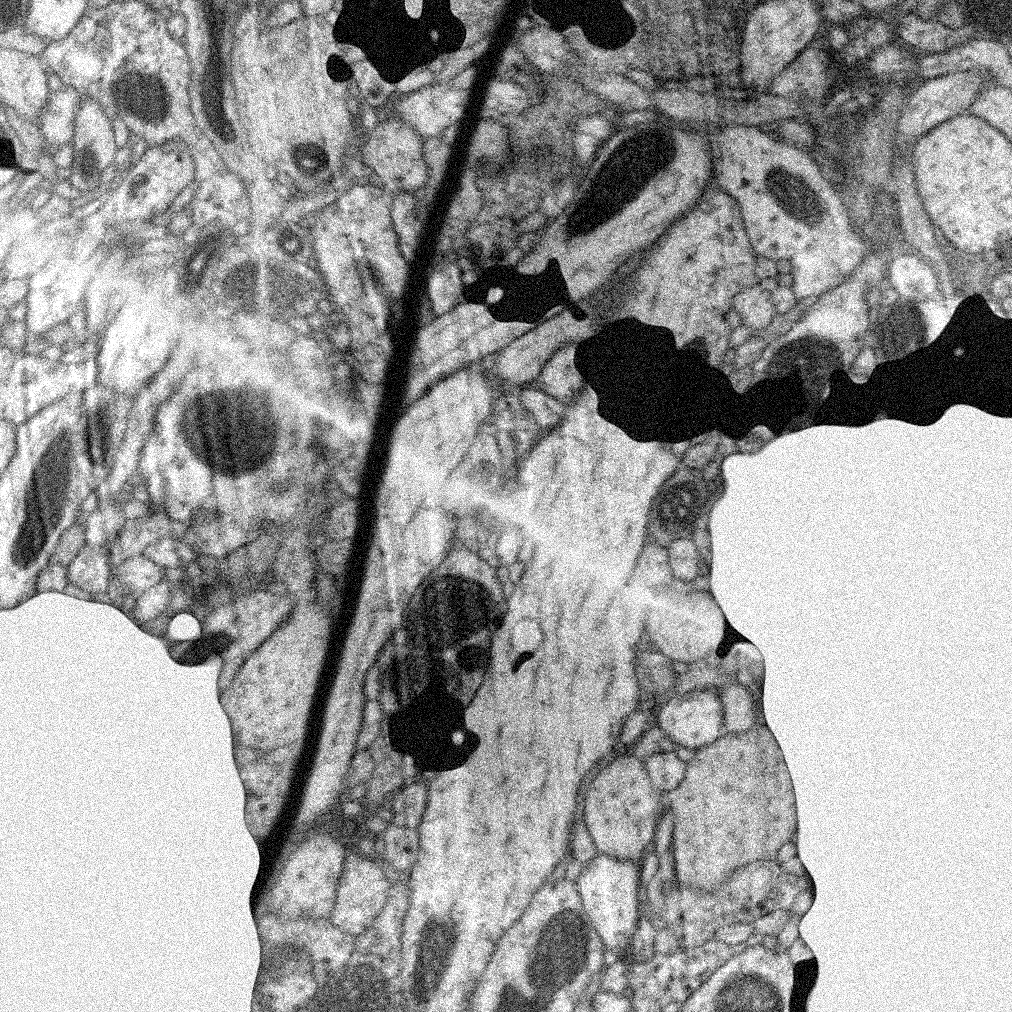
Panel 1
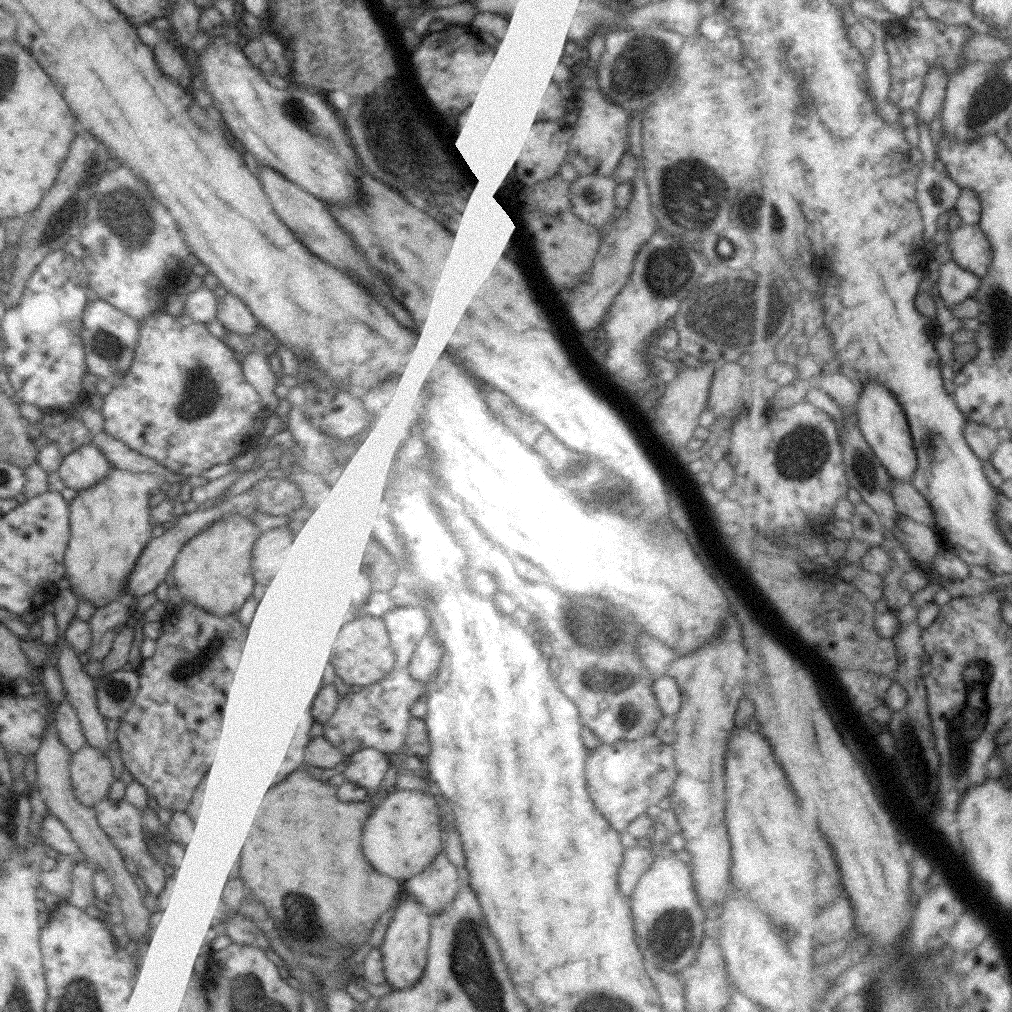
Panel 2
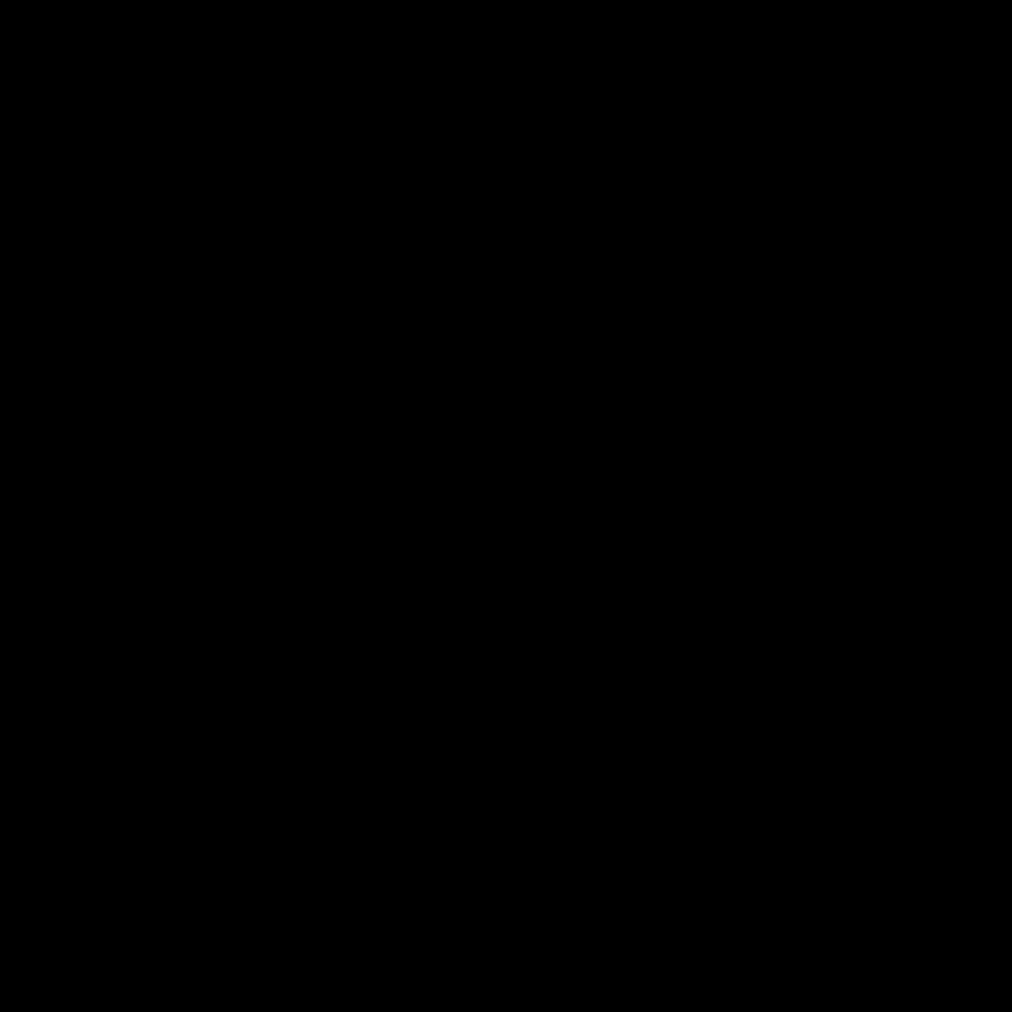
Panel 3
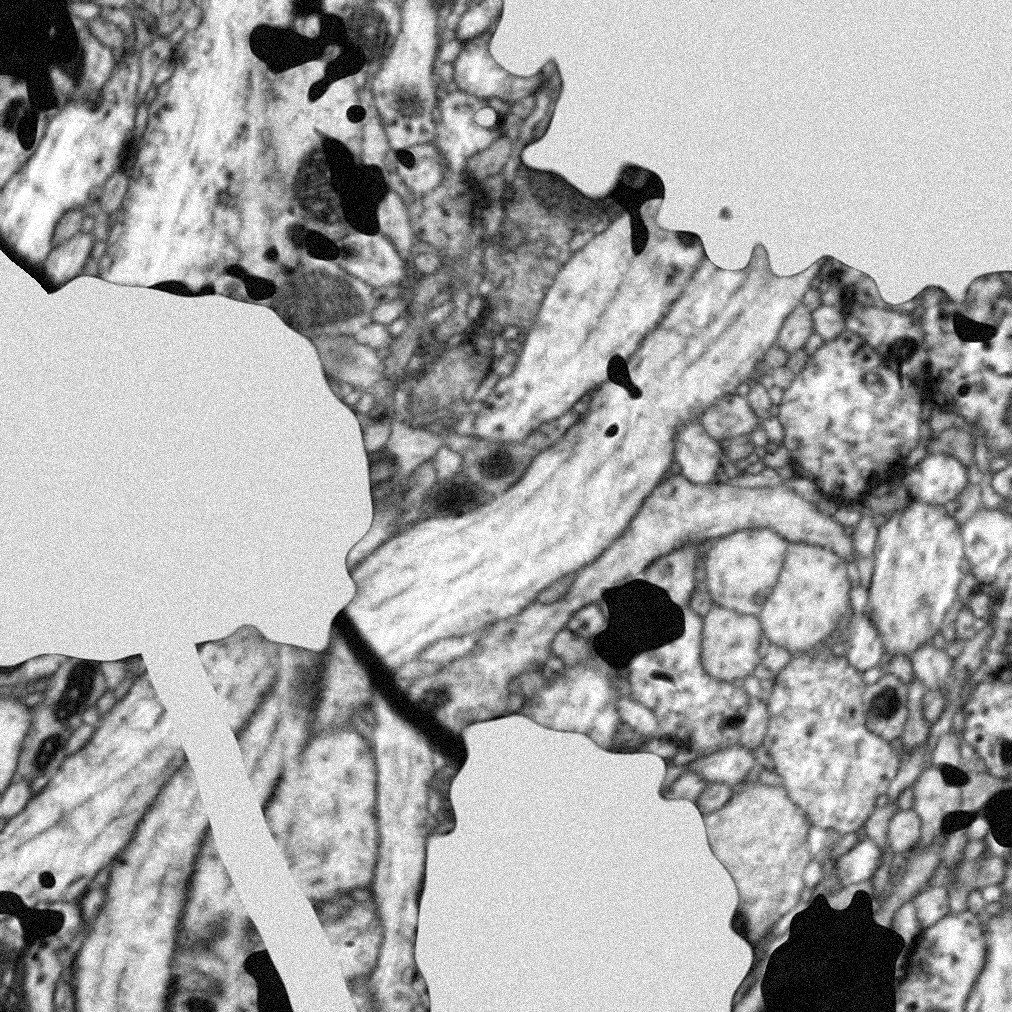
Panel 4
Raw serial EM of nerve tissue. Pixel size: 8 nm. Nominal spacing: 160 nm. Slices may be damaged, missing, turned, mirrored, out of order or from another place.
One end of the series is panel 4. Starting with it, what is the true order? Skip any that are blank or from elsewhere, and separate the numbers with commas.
4, 2, 1

